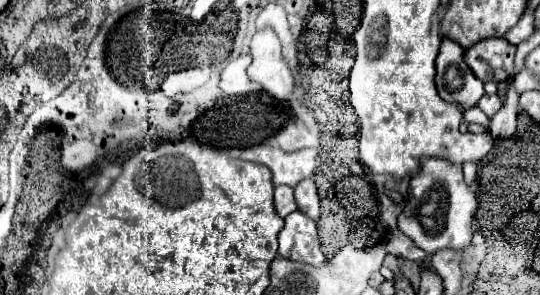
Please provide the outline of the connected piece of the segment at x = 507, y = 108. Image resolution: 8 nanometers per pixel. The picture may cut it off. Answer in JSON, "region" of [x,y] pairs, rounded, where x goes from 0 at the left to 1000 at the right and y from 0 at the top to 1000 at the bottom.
{"region":[[[944,295],[941,336],[937,336],[930,376],[922,376],[907,410],[907,458],[915,471],[948,464],[948,451],[956,444],[956,376],[959,376],[959,322]]]}

